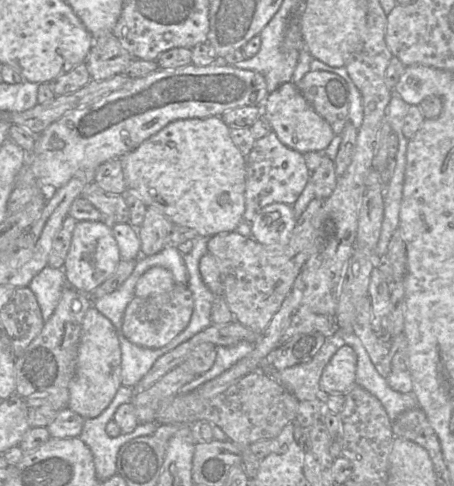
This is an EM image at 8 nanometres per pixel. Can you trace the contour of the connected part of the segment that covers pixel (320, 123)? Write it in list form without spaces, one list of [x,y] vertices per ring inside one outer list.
[[[293,82],[283,83],[269,93],[262,104],[262,113],[280,142],[302,154],[310,151],[323,152],[334,137],[329,123],[313,109]]]

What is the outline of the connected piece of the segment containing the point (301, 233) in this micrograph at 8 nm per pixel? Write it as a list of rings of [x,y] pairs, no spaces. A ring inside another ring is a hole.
[[[314,197],[310,201],[306,210],[298,217],[286,245],[264,245],[253,237],[244,237],[235,231],[209,237],[207,250],[216,258],[223,285],[223,297],[237,322],[258,334],[262,334],[268,327],[291,292],[308,257],[313,219],[324,200]]]

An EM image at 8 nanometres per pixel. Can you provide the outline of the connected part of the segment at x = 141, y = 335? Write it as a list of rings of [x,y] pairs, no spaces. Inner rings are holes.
[[[176,284],[165,293],[142,298],[134,297],[125,309],[122,332],[133,344],[153,349],[162,348],[186,329],[193,310],[193,294],[187,285]]]

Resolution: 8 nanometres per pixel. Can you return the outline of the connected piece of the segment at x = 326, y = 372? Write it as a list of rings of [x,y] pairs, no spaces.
[[[343,345],[337,349],[330,361],[324,367],[319,386],[323,396],[344,395],[356,384],[357,356],[354,350]]]

